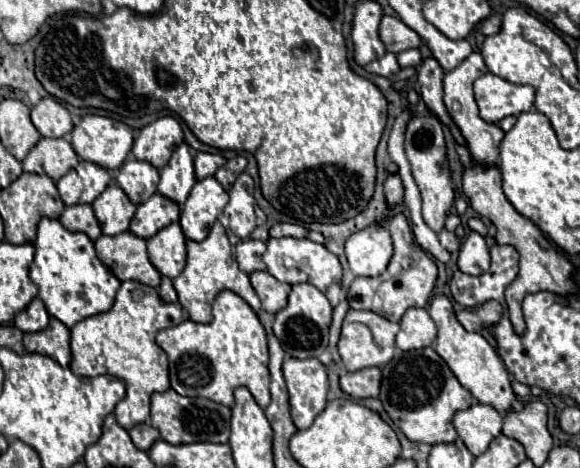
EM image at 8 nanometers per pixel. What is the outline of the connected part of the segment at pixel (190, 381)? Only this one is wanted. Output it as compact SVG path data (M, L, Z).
M232 291L218 293L212 306L212 323L200 325L188 319L156 335L156 343L166 351L170 361L172 389L186 397L206 397L232 407L232 393L242 385L248 387L256 403L266 409L270 405L268 343L258 315Z

